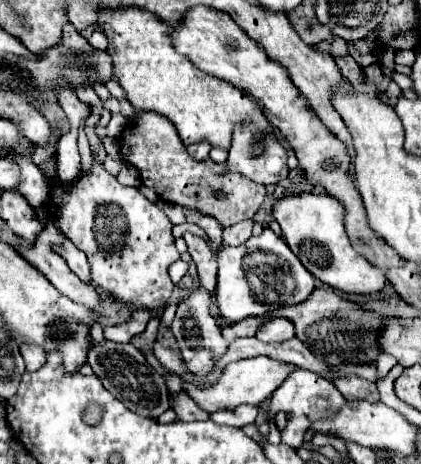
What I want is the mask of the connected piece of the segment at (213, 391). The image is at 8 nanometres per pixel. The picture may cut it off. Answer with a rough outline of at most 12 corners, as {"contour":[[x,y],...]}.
{"contour":[[270,357],[226,365],[182,391],[208,413],[260,405],[294,369]]}

